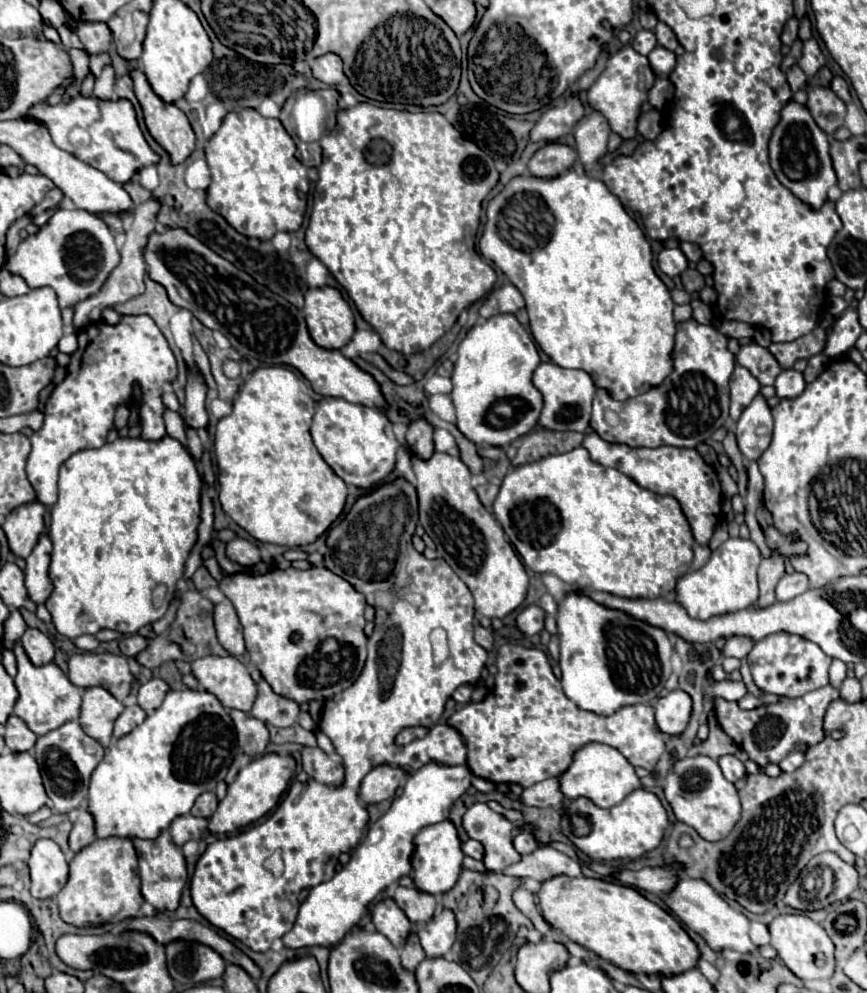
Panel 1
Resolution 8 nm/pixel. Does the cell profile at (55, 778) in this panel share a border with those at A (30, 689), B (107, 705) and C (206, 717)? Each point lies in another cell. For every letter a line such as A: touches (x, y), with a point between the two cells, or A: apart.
A: touches (58, 726)
B: touches (90, 736)
C: touches (93, 771)

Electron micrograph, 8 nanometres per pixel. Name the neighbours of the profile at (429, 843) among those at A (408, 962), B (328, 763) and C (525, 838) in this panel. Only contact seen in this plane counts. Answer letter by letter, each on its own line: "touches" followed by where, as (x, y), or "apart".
A: apart
B: apart
C: apart

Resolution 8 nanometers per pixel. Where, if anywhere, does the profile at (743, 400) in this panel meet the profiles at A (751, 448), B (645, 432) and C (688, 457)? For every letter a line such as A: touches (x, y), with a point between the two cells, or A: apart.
A: touches (746, 406)
B: touches (728, 391)
C: apart

